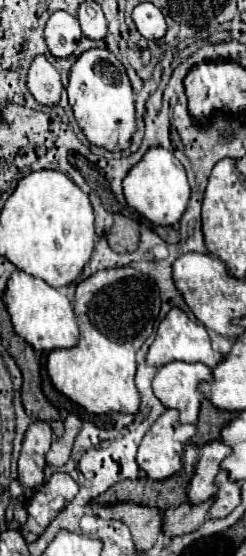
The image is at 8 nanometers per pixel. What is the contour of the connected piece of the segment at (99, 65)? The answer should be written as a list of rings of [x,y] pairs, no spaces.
[[[100,47],[84,51],[70,69],[70,81],[66,91],[74,109],[74,117],[92,145],[110,151],[122,151],[130,145],[130,139],[136,131],[134,93],[126,69],[114,53]]]

